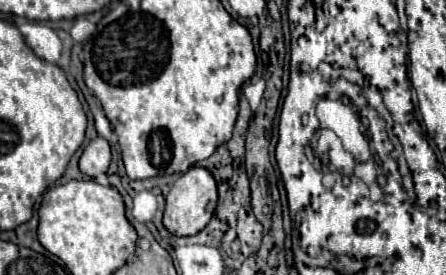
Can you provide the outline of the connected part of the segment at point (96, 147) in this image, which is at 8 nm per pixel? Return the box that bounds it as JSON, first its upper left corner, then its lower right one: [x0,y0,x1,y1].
[80,137,110,177]

